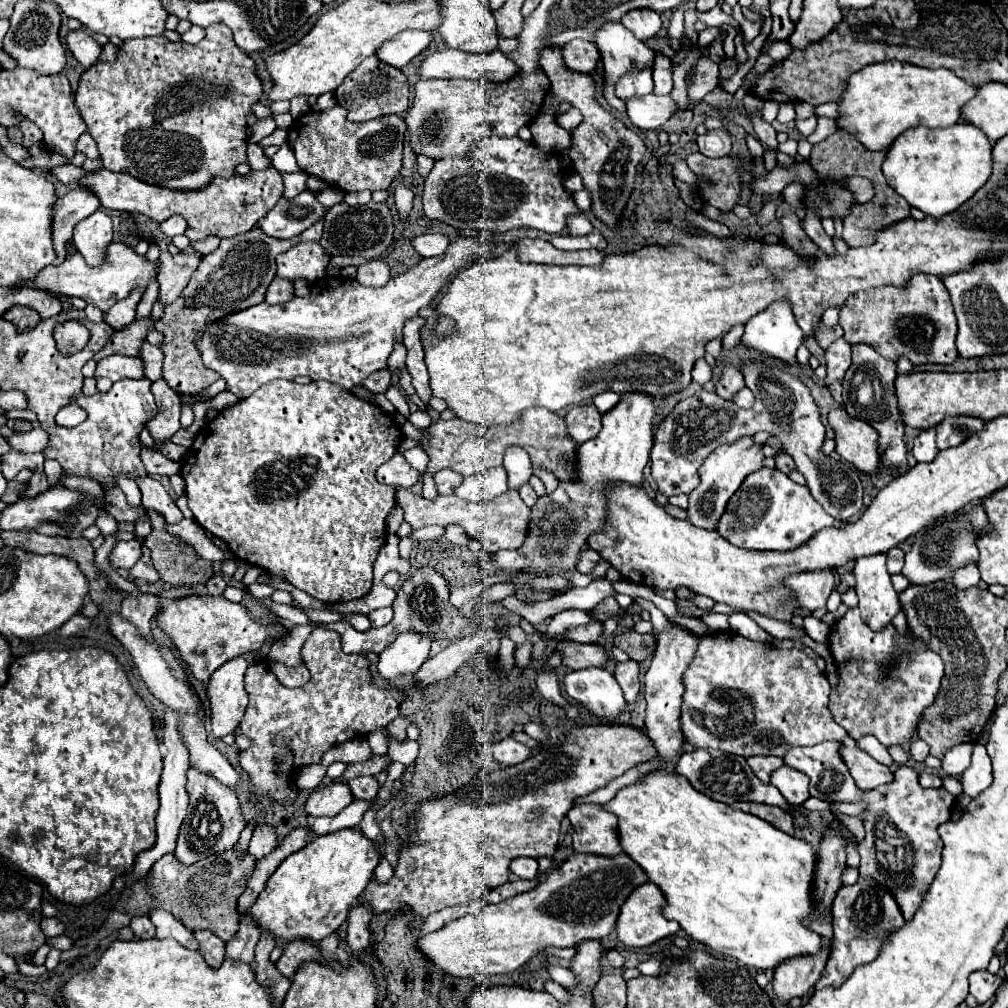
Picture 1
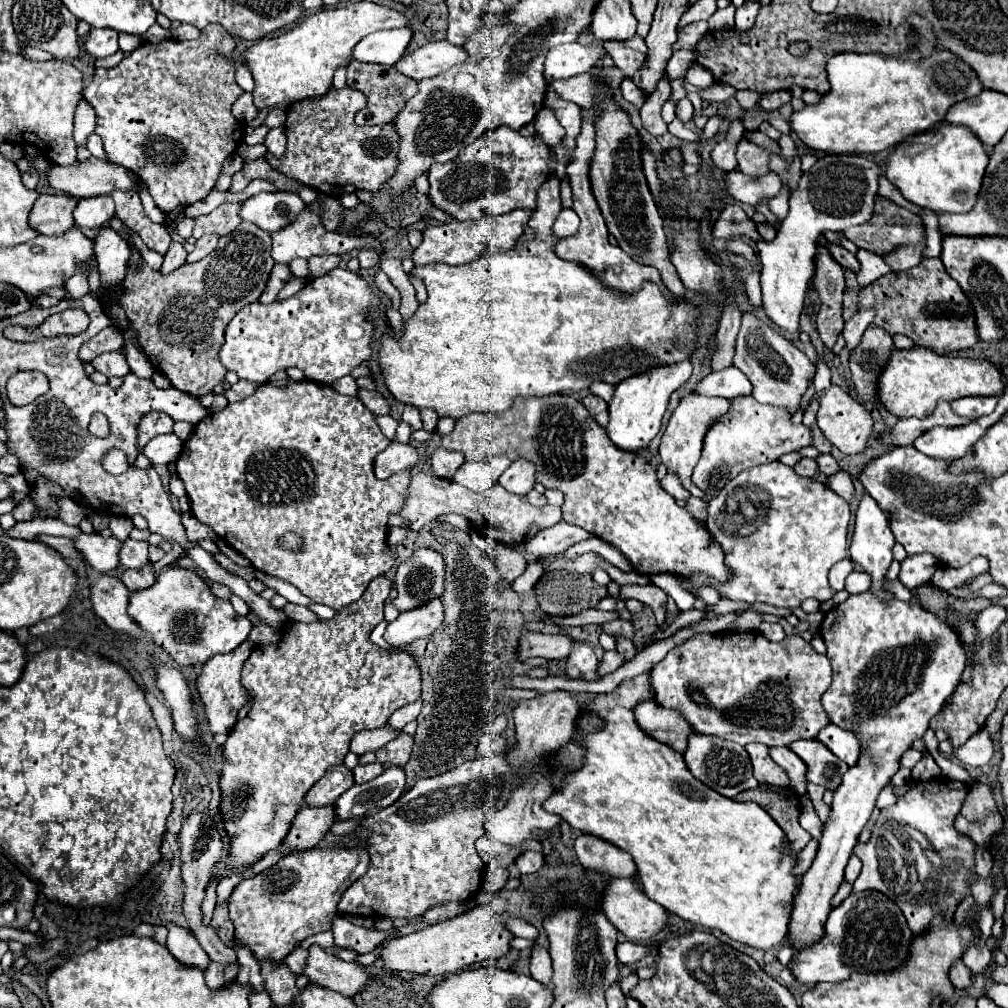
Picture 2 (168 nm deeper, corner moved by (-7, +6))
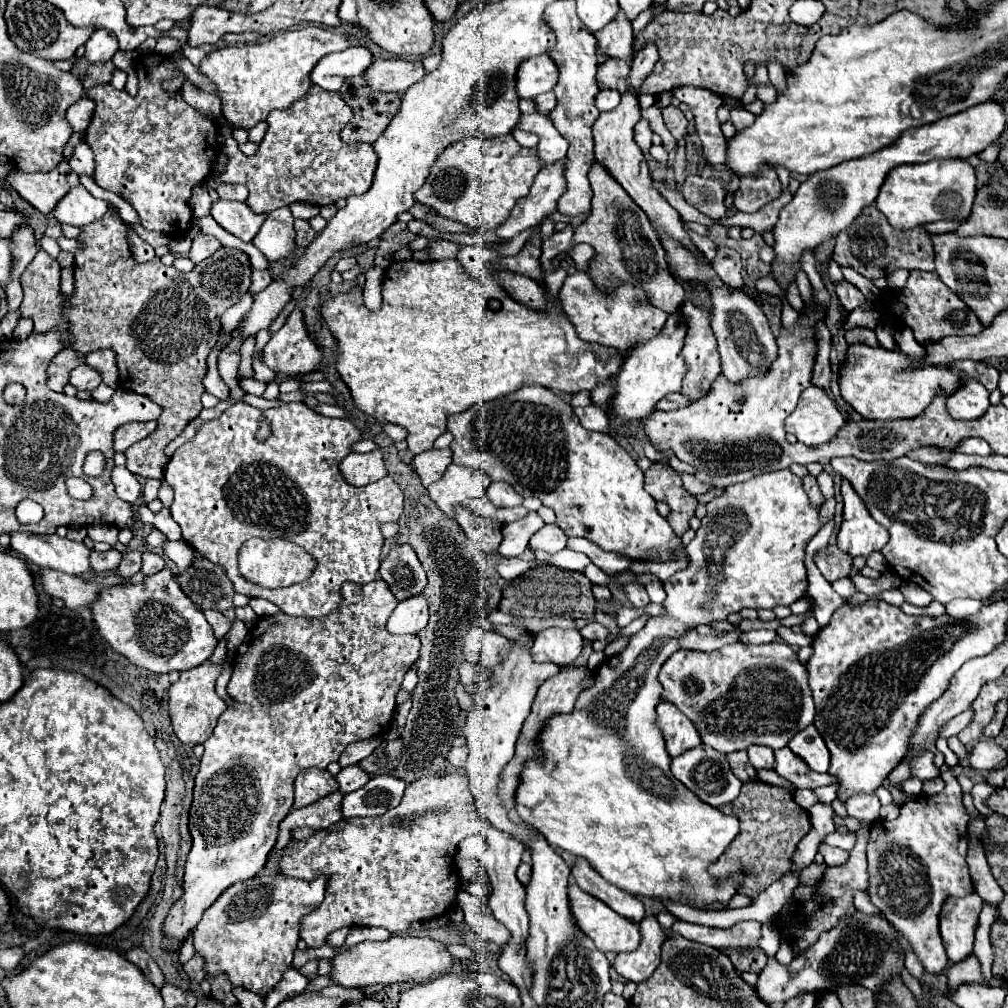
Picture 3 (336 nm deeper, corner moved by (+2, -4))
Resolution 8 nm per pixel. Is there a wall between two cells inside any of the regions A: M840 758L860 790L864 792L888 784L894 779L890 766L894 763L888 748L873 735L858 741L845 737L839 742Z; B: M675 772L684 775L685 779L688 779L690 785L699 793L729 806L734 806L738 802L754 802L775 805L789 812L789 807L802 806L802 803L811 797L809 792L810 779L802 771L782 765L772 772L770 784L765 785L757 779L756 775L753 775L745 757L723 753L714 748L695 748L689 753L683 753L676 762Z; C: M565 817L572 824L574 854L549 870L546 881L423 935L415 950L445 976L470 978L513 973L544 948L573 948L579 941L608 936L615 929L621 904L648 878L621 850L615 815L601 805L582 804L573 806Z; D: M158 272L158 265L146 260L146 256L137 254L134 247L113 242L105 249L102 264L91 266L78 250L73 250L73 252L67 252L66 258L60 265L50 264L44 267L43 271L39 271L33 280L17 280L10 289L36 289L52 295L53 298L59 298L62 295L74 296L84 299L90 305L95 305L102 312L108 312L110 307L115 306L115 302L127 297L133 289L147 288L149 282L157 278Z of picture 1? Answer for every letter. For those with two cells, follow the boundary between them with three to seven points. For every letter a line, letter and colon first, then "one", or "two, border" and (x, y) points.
A: two, border (857, 741), (856, 743), (863, 750), (889, 768)
B: two, border (770, 784), (784, 797), (790, 806)
C: two, border (574, 852), (598, 854), (605, 857), (614, 857), (622, 853)
D: one

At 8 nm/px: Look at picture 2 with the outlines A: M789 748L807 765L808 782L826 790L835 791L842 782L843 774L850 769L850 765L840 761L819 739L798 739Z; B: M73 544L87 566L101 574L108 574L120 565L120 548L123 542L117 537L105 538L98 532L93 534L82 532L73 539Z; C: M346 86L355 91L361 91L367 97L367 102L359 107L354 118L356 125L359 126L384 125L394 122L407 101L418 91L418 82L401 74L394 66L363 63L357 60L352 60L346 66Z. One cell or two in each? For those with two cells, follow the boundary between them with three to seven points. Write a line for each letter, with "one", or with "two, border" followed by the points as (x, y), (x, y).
A: one
B: one
C: one

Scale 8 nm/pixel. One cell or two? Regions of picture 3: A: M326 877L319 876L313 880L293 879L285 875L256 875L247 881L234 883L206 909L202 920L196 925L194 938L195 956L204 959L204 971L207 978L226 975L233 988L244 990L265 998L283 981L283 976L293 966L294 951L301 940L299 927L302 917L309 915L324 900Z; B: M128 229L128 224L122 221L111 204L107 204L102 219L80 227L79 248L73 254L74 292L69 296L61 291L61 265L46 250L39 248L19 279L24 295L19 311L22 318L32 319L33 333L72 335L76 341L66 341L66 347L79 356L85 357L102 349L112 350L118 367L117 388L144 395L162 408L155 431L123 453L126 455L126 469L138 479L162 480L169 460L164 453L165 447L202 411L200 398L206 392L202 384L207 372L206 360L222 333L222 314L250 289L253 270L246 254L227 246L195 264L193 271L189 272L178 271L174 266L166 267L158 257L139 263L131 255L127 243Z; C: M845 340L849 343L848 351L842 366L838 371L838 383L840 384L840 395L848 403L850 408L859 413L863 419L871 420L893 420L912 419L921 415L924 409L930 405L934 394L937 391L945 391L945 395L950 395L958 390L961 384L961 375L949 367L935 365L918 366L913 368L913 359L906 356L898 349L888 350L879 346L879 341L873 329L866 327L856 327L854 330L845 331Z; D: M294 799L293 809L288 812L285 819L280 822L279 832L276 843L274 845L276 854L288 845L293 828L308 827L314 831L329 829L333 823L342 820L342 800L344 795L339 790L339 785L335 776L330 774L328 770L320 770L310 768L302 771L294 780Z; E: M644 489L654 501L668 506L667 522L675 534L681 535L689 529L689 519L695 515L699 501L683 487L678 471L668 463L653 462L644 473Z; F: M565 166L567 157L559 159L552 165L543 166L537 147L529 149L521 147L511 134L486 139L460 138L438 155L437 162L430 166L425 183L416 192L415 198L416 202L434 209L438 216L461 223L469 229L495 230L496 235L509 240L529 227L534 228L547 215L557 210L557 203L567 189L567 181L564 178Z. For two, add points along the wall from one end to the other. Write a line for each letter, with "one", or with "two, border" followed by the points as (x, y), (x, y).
A: one
B: one
C: two, border (849, 344), (858, 342), (873, 347), (879, 346)
D: two, border (339, 790), (324, 795), (306, 806), (293, 808)
E: one
F: two, border (543, 166), (533, 178), (528, 192), (513, 206), (507, 218), (496, 230)

